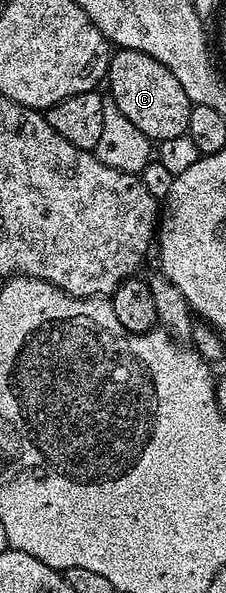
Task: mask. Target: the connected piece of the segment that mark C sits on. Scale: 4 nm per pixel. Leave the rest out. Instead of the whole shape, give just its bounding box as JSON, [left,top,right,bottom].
[107,48,192,143]

